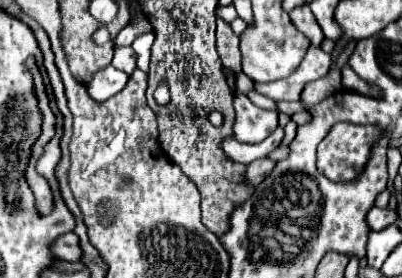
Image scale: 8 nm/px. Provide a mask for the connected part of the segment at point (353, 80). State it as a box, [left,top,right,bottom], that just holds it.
[341,65,381,97]

